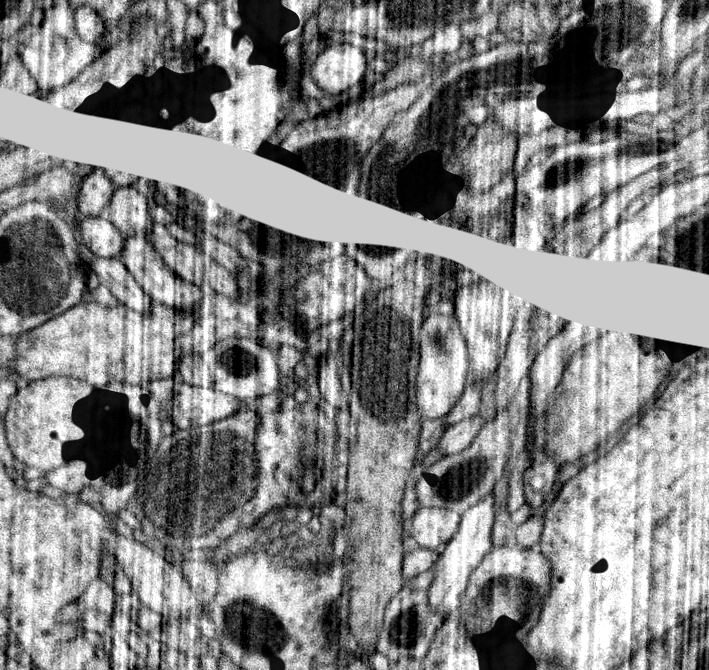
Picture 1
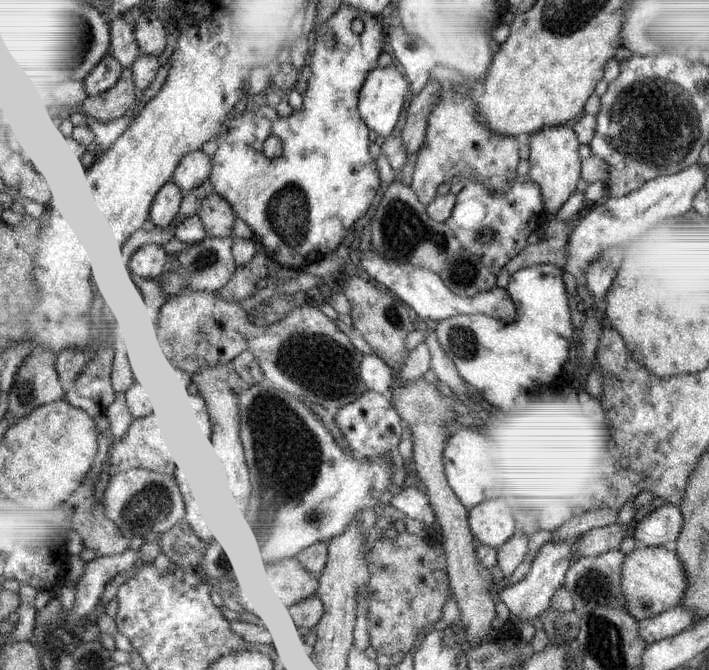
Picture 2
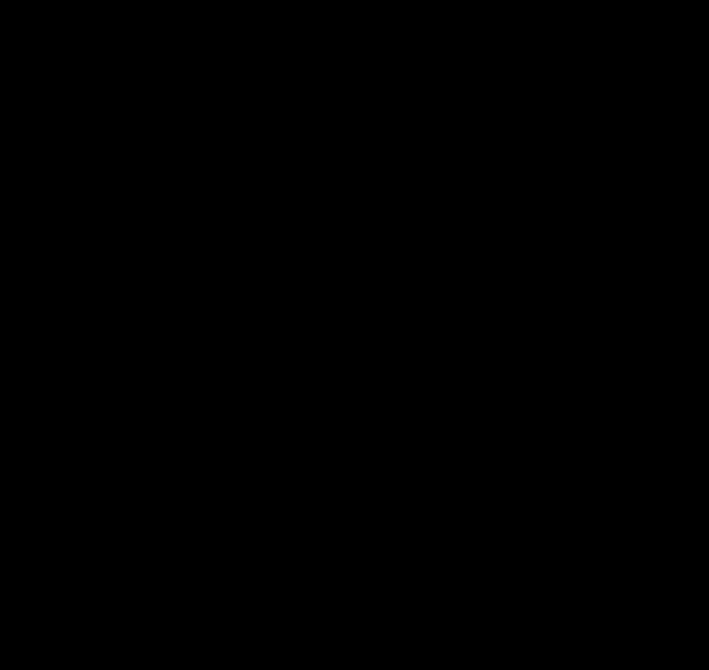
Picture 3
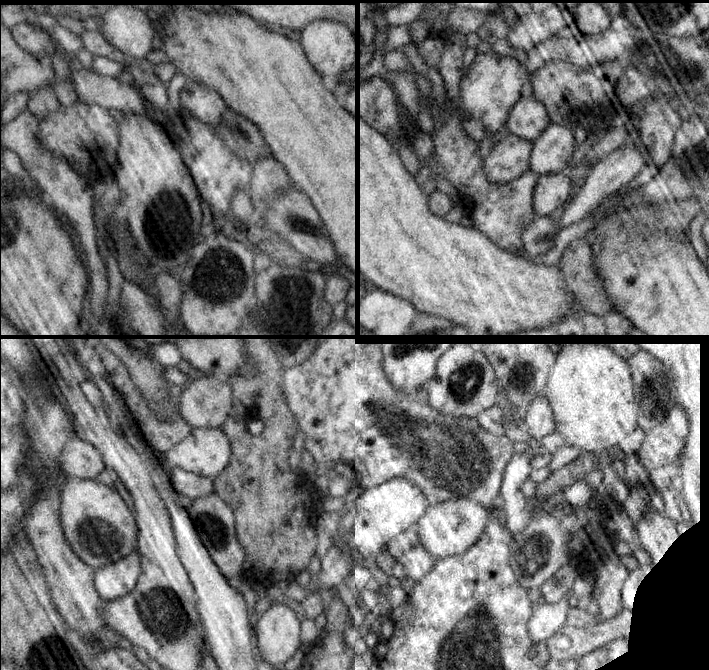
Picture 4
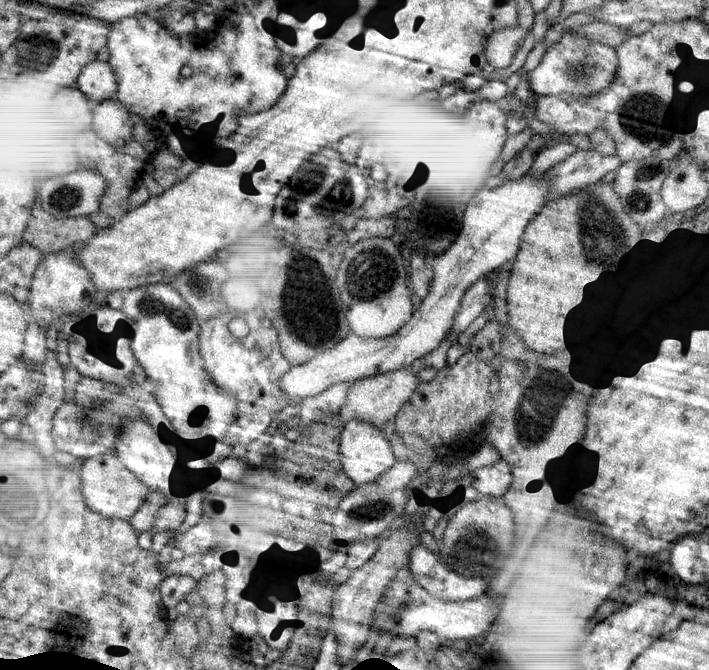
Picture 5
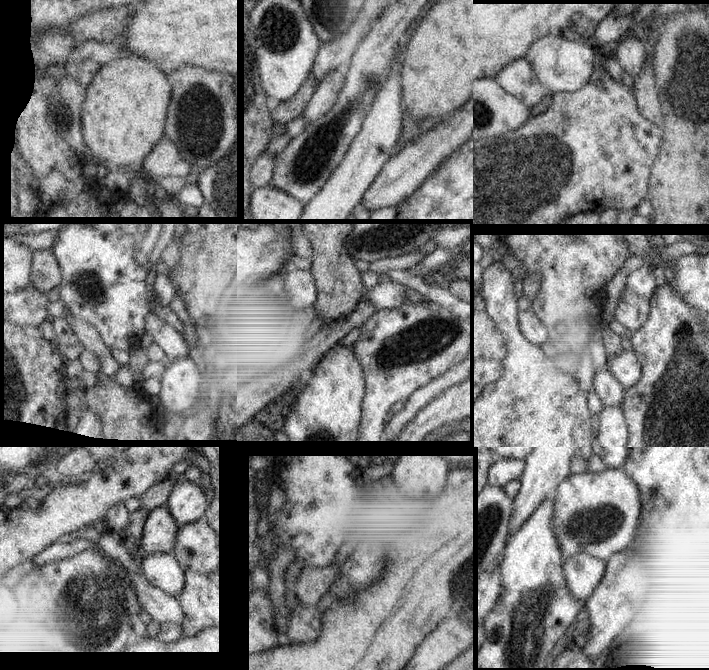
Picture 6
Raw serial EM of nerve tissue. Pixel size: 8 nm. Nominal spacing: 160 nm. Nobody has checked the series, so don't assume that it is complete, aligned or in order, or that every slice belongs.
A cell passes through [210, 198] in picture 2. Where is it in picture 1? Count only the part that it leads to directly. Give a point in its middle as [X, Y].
[130, 212]

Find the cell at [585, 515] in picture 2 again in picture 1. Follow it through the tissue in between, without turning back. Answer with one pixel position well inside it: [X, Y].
[409, 629]

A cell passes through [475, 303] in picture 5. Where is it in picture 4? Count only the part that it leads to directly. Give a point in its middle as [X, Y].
[142, 311]

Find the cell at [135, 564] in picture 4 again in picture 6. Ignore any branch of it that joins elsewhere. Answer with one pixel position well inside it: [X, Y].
[585, 571]

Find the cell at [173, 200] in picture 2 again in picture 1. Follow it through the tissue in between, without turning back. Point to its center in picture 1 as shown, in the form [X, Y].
[97, 190]

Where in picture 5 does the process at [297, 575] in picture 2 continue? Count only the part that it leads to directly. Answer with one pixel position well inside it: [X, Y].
[111, 488]

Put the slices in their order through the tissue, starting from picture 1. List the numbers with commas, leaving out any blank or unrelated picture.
1, 6, 4, 5, 2

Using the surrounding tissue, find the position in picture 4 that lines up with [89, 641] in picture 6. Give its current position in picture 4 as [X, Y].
[619, 263]

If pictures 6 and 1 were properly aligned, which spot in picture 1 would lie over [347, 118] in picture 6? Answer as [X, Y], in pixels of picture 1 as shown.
[504, 427]

